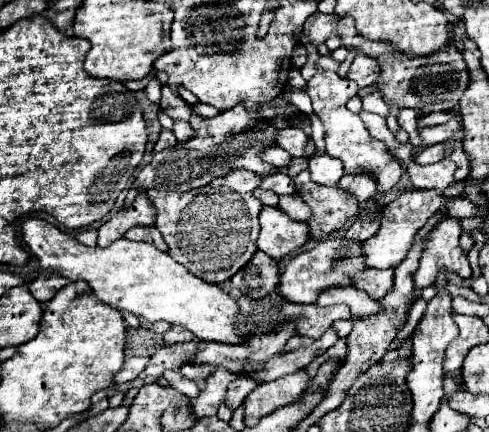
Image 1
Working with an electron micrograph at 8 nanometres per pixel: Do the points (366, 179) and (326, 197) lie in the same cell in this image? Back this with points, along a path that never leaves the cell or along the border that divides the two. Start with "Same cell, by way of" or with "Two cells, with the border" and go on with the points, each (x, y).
Two cells, with the border (337, 186), (345, 191), (345, 193), (351, 195), (351, 197), (354, 197), (360, 205)

